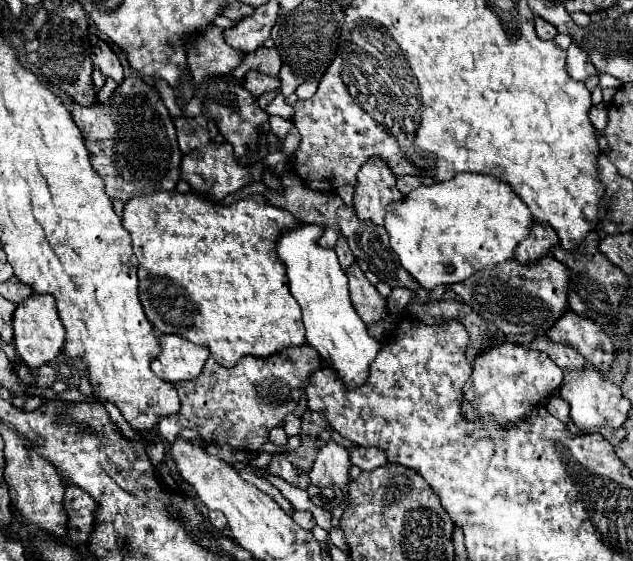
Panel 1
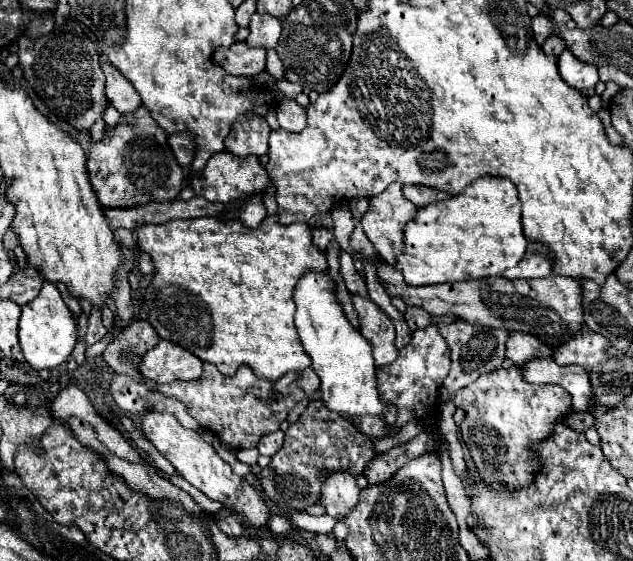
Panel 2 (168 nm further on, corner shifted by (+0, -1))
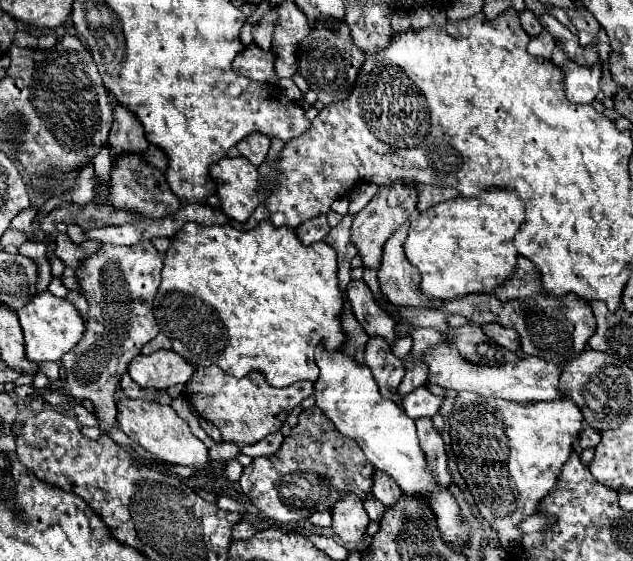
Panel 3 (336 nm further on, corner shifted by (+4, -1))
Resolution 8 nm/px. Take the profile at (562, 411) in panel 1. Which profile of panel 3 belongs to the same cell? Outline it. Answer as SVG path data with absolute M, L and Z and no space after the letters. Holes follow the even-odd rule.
M585 427L585 429L579 433L579 445L581 445L581 449L585 449L585 447L595 447L599 439L601 439L601 435L599 435L595 429L589 429L589 427Z

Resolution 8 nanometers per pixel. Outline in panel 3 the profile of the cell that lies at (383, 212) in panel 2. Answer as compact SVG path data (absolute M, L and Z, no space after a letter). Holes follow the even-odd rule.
M409 219L397 227L397 231L387 239L383 247L383 259L381 267L377 271L381 291L393 305L403 305L403 307L429 307L436 309L443 301L429 300L419 291L419 273L405 261L405 233L409 231Z

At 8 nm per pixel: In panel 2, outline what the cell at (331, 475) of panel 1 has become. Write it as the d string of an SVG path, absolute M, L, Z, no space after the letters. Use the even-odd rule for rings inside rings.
M331 473L325 479L325 489L323 489L321 503L327 511L327 515L341 521L355 509L355 505L359 503L359 495L361 495L361 489L357 487L353 475Z

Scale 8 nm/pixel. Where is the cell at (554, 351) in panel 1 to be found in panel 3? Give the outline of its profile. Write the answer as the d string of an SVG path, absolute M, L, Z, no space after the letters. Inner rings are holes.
M489 323L483 327L483 331L499 345L503 345L505 349L513 351L513 353L521 353L521 339L517 337L517 331L515 329L507 329L507 327L501 327L501 325L495 325L495 323Z

